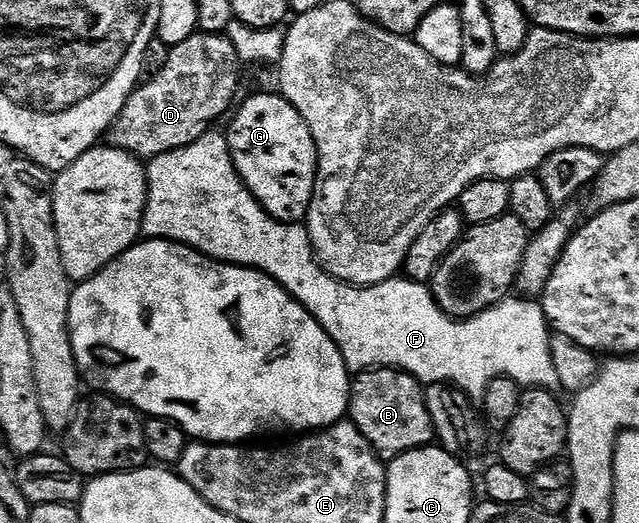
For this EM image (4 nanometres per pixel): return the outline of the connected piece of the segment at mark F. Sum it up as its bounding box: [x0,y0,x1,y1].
[142,132,559,395]

